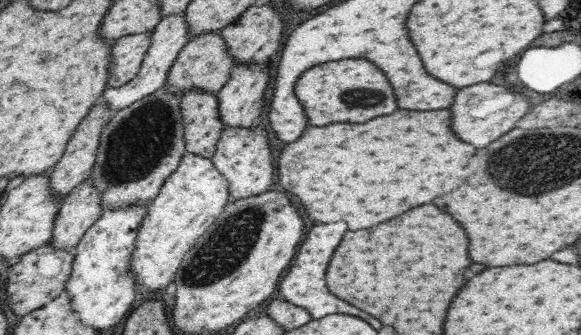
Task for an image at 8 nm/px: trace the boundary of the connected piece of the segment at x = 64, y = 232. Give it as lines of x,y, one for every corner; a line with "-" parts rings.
86,180
63,198
48,243
58,250
74,252
73,248
102,213
100,195

